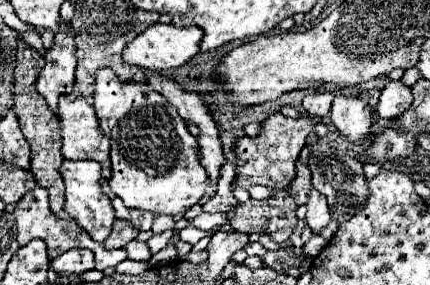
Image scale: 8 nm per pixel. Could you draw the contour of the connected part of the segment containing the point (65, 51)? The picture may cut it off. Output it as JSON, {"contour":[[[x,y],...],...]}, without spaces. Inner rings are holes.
{"contour":[[[59,22],[59,32],[55,34],[53,46],[43,54],[45,66],[37,80],[39,94],[47,100],[49,108],[57,114],[57,98],[69,94],[75,80],[75,32],[71,24]]]}

